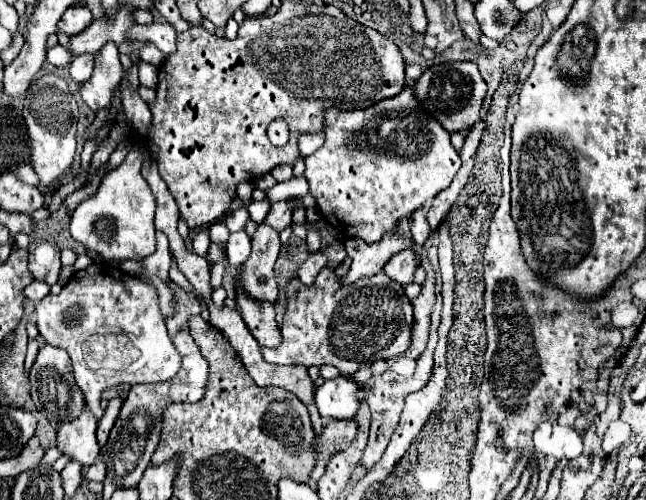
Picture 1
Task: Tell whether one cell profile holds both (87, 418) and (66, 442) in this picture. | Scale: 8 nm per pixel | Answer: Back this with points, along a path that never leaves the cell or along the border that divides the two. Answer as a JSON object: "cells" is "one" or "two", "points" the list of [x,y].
{"cells":"one","points":[[75,442]]}

